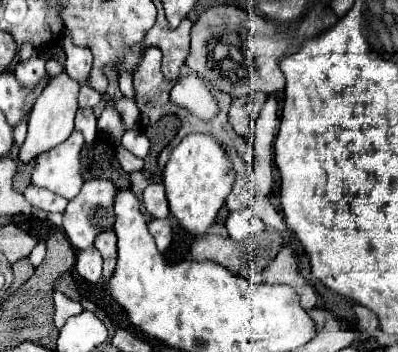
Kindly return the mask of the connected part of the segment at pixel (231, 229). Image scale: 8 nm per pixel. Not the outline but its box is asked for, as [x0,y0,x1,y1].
[226,209,264,241]

